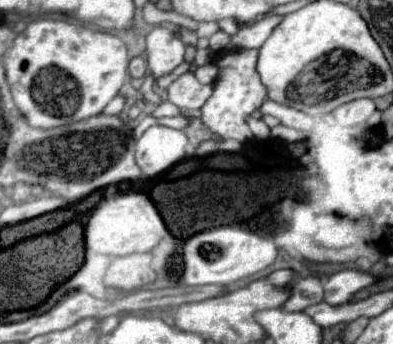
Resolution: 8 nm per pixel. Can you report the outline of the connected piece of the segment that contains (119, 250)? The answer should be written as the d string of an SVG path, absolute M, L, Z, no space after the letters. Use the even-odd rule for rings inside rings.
M120 193L108 197L96 205L88 223L86 223L86 249L94 253L104 253L112 257L132 255L132 253L148 253L154 249L160 239L168 233L156 205L146 193Z

